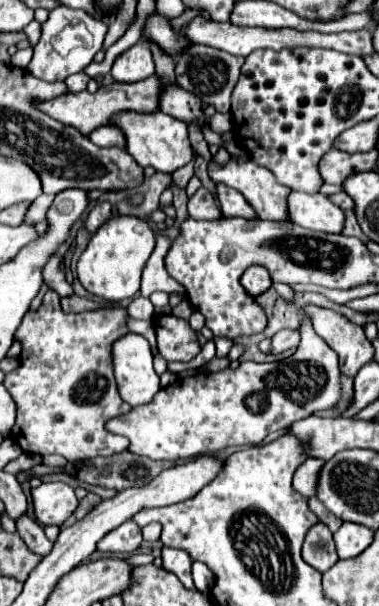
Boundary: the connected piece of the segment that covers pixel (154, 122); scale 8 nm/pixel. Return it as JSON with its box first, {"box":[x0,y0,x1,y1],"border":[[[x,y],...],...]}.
{"box":[111,111,193,173],"border":[[[131,111],[115,113],[115,117],[111,117],[111,125],[123,131],[125,141],[127,141],[125,149],[141,167],[155,167],[157,171],[173,173],[175,169],[189,163],[193,157],[193,149],[187,137],[187,125],[183,125],[183,121],[173,119],[171,115],[165,115],[161,111],[155,111],[149,115],[131,113]]]}

